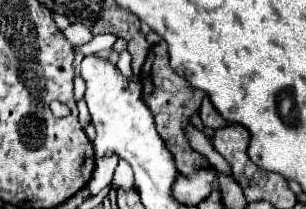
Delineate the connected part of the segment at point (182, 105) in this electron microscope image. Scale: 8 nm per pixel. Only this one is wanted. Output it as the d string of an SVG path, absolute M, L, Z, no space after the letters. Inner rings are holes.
M159 42L159 44L151 46L151 50L147 54L147 60L141 68L139 80L141 80L141 86L143 86L143 100L145 100L147 108L153 112L155 128L157 128L159 136L165 140L167 150L173 154L177 170L183 172L183 174L191 174L199 168L209 166L207 160L187 144L187 138L185 138L185 128L191 124L191 116L199 110L201 98L205 94L201 90L193 88L185 78L181 78L179 74L173 72L173 68L169 66L169 52L167 52L165 42ZM185 88L187 88L187 94L185 94Z

